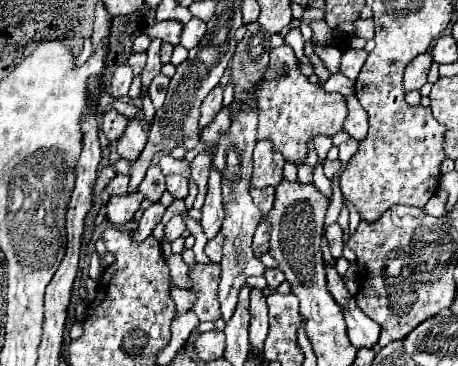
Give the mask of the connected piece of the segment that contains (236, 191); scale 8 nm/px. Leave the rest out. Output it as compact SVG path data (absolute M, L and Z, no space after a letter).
M249 107L249 111L239 109L237 115L233 115L233 123L229 131L221 137L221 143L217 145L217 151L213 155L213 165L219 169L223 177L223 205L227 211L227 217L223 221L221 233L225 235L223 245L223 259L221 259L221 283L219 283L219 301L221 301L221 315L223 321L229 321L233 317L233 311L237 307L237 295L239 289L245 285L247 277L251 275L263 275L265 265L253 255L251 241L253 233L257 229L257 223L261 221L261 211L253 203L249 195L249 179L253 171L253 147L257 143L257 107Z

